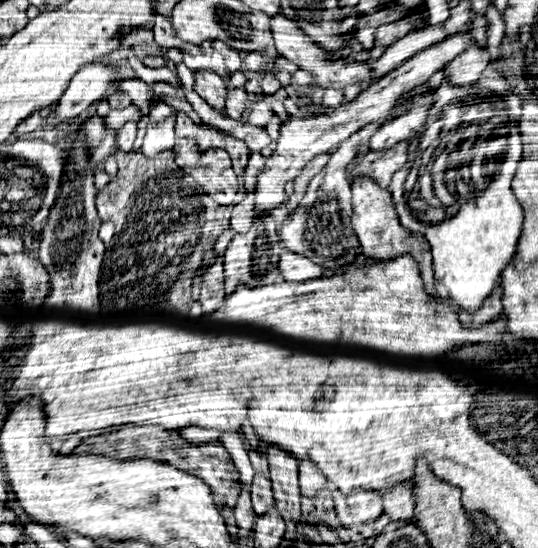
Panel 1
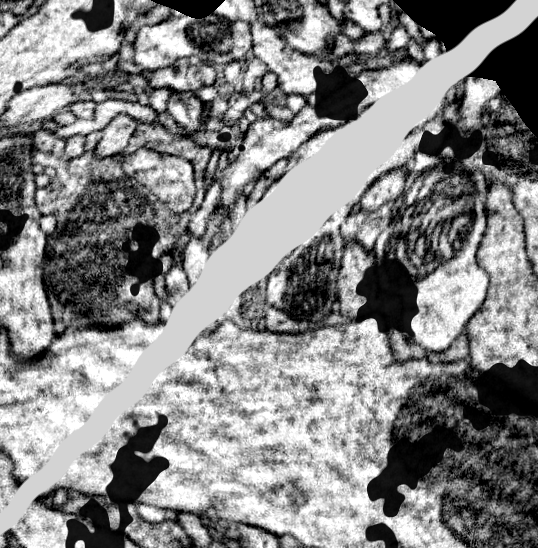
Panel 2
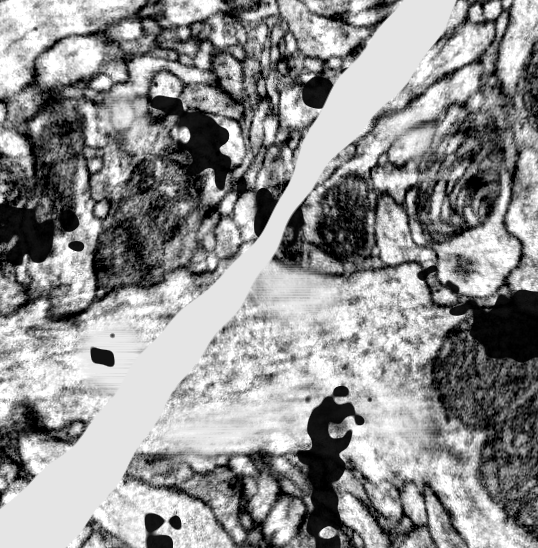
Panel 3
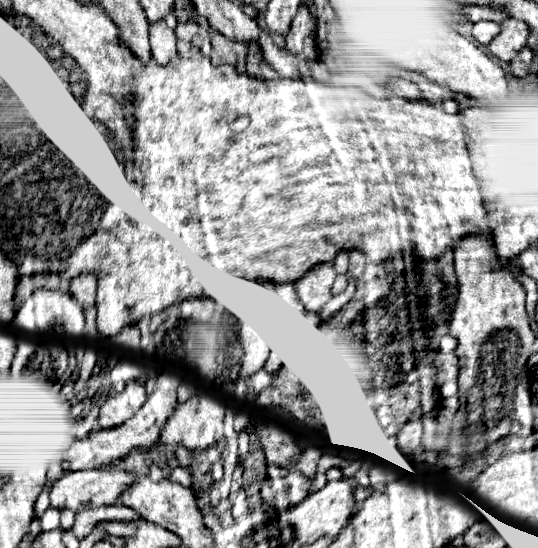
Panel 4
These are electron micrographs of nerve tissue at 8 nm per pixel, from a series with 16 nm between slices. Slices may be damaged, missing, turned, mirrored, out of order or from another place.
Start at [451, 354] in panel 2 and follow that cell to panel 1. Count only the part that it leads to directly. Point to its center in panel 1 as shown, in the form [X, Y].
[493, 308]

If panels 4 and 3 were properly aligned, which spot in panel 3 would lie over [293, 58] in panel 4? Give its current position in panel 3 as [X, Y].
[269, 472]

